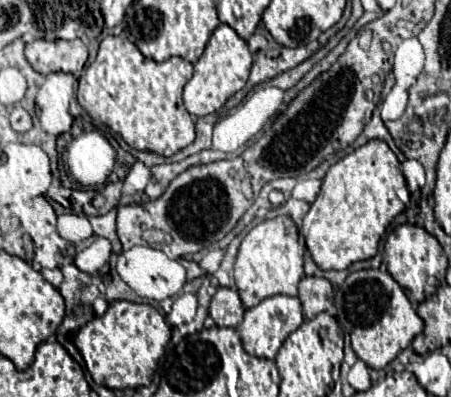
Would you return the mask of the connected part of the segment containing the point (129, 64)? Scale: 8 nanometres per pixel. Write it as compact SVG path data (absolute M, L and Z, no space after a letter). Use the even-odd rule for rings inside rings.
M106 36L100 42L96 60L78 78L78 104L90 114L90 118L106 124L110 130L120 134L130 148L154 152L168 158L170 154L176 154L178 150L194 142L194 122L182 102L182 88L190 78L192 64L184 58L174 56L166 62L154 62L150 58L144 58L130 40L120 36Z

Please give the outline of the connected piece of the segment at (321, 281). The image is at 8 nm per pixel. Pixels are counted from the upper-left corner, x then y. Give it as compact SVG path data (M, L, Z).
M302 278L298 286L298 298L302 300L302 312L304 318L314 318L320 312L326 312L332 308L334 292L332 284L326 278Z

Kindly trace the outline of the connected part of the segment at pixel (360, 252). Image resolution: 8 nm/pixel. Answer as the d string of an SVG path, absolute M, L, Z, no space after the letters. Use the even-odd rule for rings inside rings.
M370 140L330 166L322 190L304 218L302 234L322 270L346 270L358 260L376 256L388 224L409 207L411 195L396 154L382 140Z

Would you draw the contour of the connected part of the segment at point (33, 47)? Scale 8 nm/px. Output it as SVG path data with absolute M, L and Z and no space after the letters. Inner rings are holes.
M34 40L26 44L26 60L40 74L78 74L88 60L88 50L82 40Z

